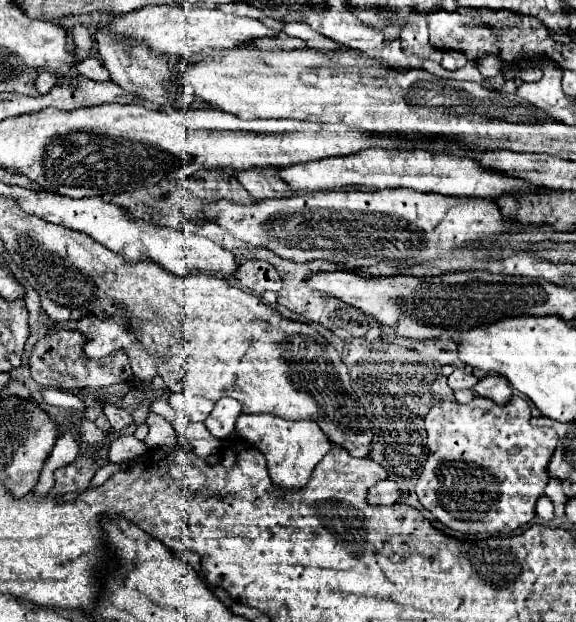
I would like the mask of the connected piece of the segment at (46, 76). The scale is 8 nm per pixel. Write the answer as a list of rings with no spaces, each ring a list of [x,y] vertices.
[[[40,72],[38,74],[38,80],[36,80],[36,88],[38,88],[38,92],[40,94],[46,94],[52,86],[56,86],[58,84],[58,78],[54,76],[54,74],[50,74],[50,72]]]

